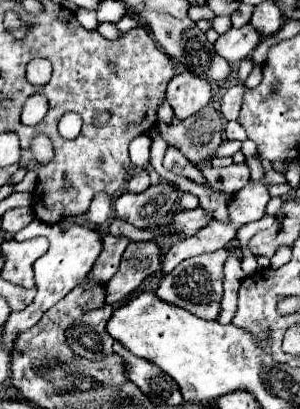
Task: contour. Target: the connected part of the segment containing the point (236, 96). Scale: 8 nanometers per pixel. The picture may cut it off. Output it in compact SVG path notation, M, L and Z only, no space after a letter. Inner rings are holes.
M236 84L232 88L228 88L228 92L222 98L222 114L226 120L236 120L238 112L240 112L240 104L242 104L242 94L244 94L246 86L244 84Z

